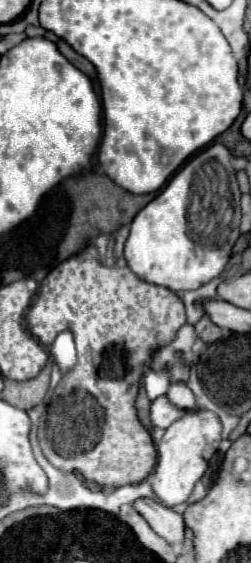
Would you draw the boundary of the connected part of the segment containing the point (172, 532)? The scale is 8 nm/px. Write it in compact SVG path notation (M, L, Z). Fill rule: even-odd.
M138 499L134 503L138 513L148 521L148 525L170 545L182 545L184 543L184 519L180 513L172 509L164 509L158 501L154 499Z

